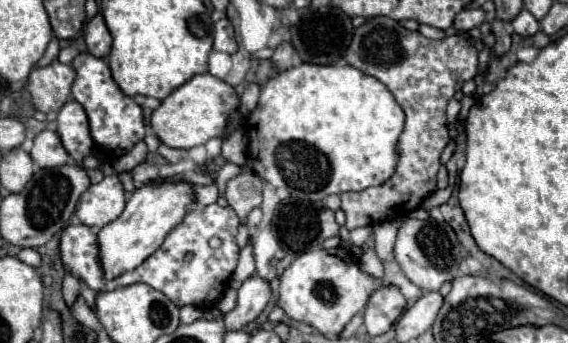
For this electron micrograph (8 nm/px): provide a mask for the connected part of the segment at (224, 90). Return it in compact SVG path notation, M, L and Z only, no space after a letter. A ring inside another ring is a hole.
M203 73L195 75L191 81L181 85L175 93L161 101L161 105L151 115L151 129L167 147L189 149L195 145L205 145L211 137L221 137L227 127L227 117L239 107L239 97L231 85L225 81Z

